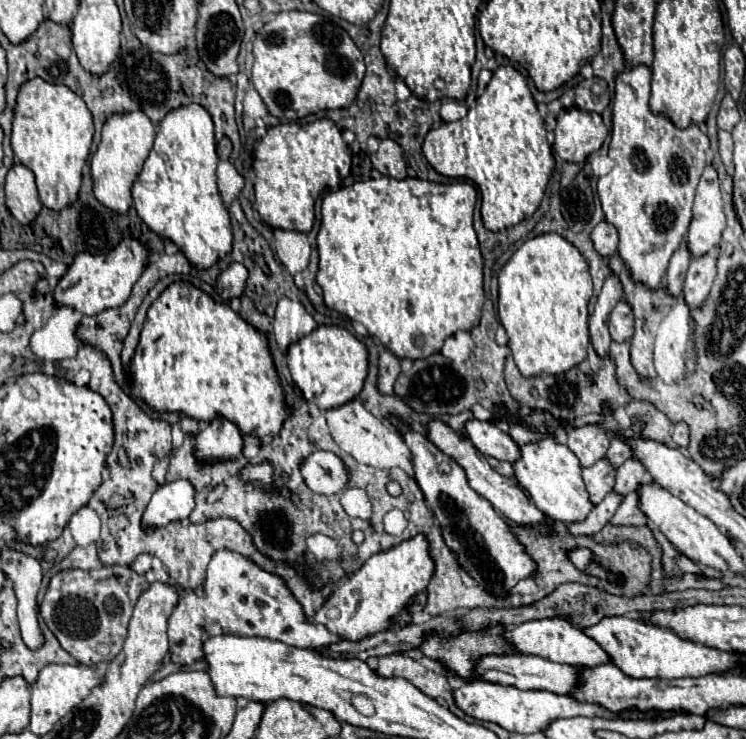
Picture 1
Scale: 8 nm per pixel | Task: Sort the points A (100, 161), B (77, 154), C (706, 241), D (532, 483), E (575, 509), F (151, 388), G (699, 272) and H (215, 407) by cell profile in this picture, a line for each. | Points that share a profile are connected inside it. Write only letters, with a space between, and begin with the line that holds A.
A
B
C
D E
F H
G

